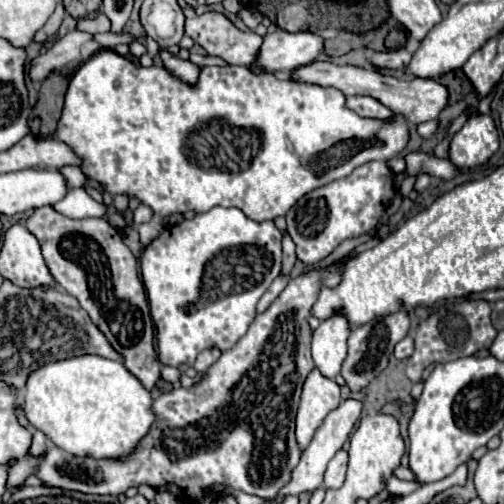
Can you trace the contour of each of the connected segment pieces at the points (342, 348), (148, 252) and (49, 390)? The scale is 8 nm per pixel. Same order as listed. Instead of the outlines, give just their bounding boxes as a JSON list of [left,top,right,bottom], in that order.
[[312,313,352,379],[140,207,282,367],[22,355,154,459]]

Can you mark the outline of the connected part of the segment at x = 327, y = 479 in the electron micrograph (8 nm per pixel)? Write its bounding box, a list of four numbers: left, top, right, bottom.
[324,449,348,489]

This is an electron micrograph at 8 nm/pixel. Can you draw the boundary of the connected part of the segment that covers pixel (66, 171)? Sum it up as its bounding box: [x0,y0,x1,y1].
[60,165,86,189]

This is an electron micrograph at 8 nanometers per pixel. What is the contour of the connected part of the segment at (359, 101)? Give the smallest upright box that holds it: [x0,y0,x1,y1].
[346,95,394,121]

